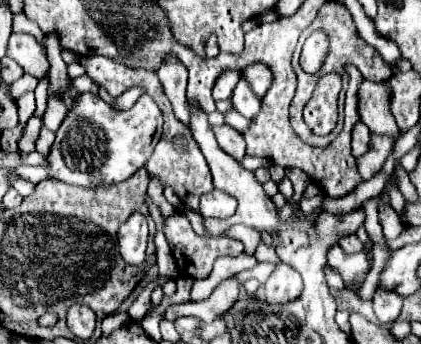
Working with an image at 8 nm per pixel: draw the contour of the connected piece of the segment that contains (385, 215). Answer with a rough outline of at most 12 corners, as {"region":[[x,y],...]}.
{"region":[[381,206],[379,220],[387,240],[403,232],[403,224],[391,206]]}

